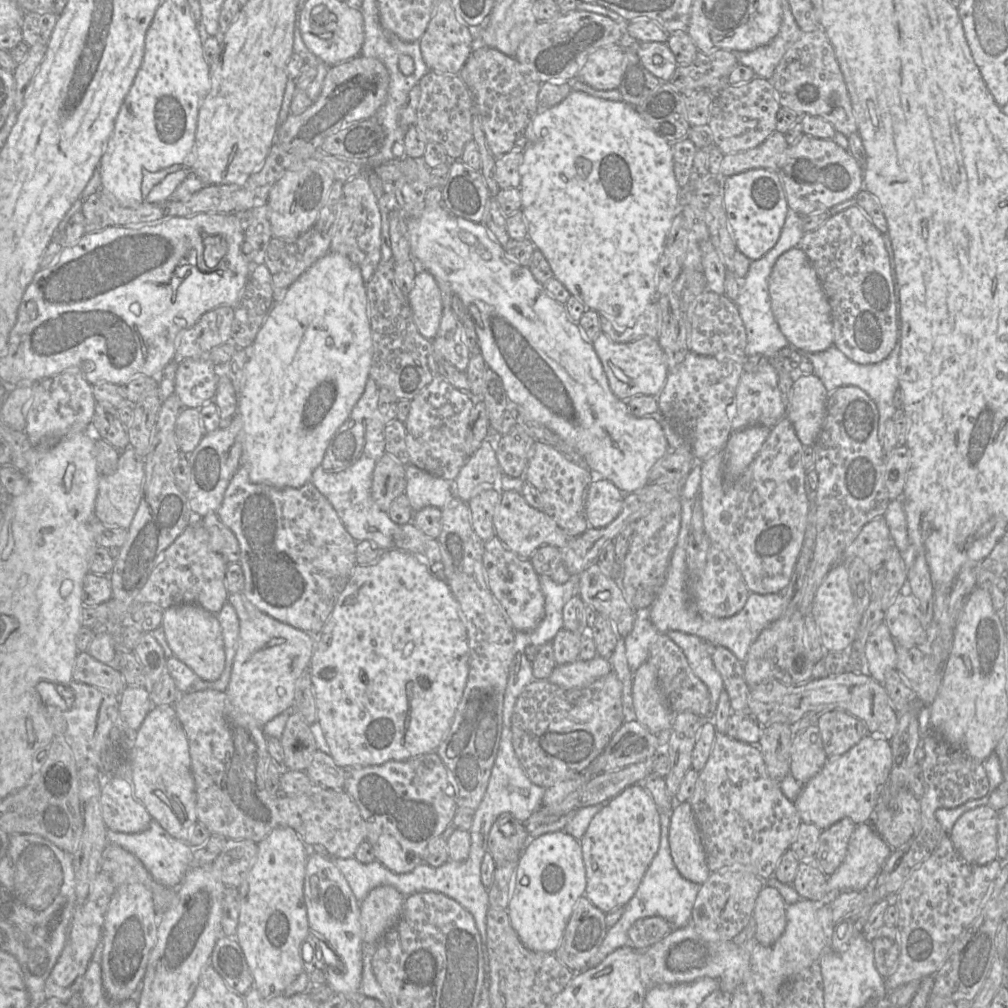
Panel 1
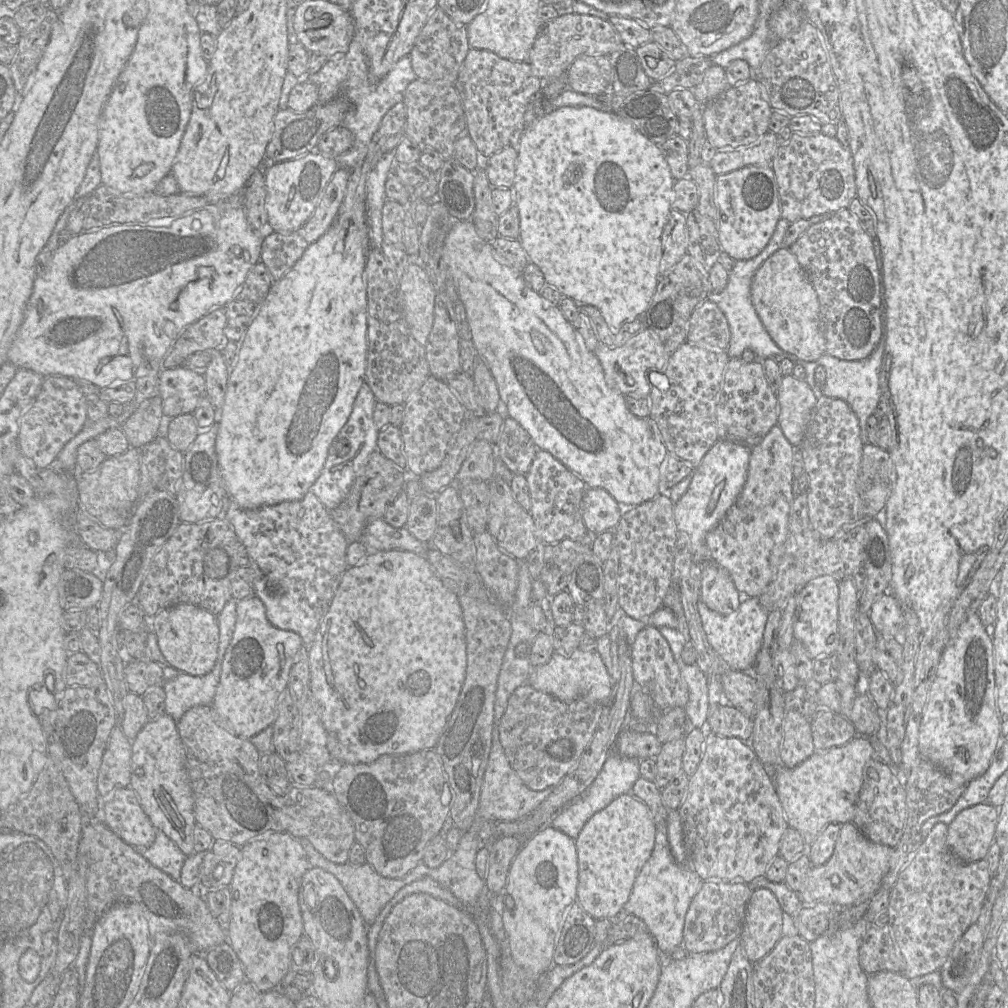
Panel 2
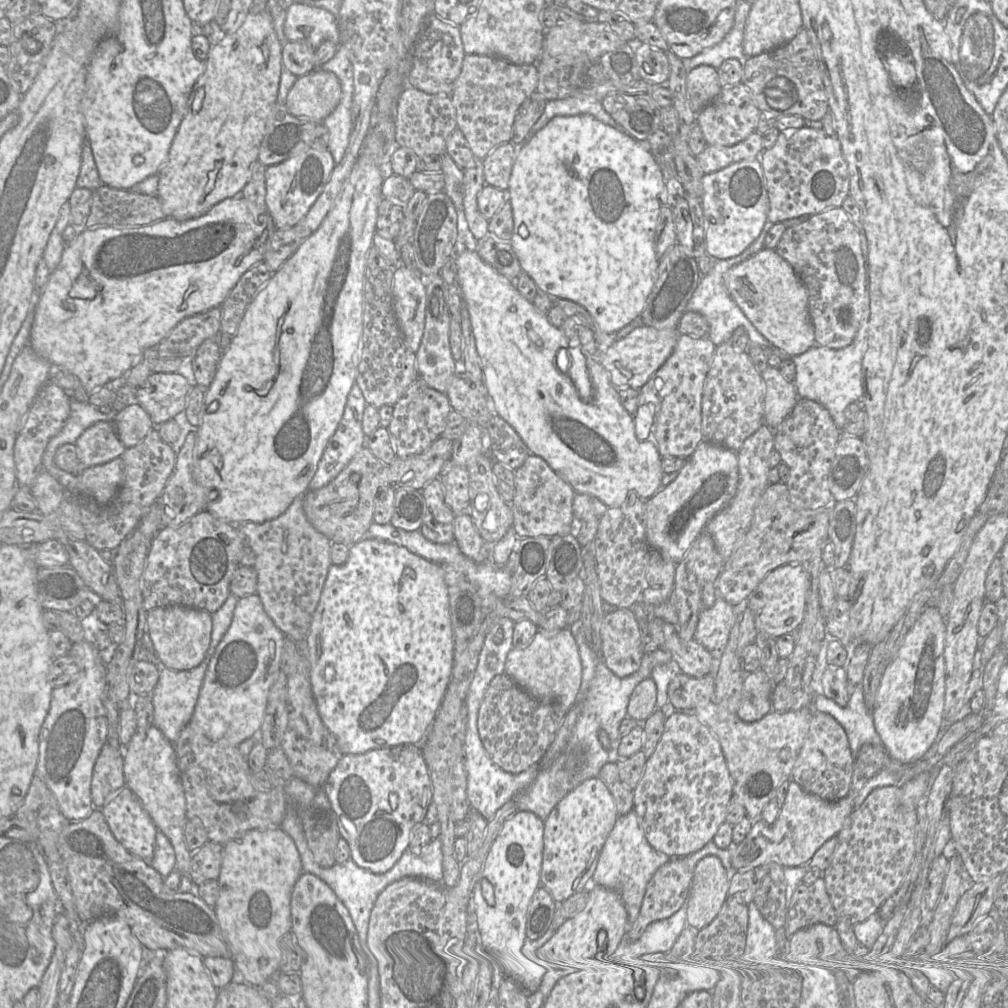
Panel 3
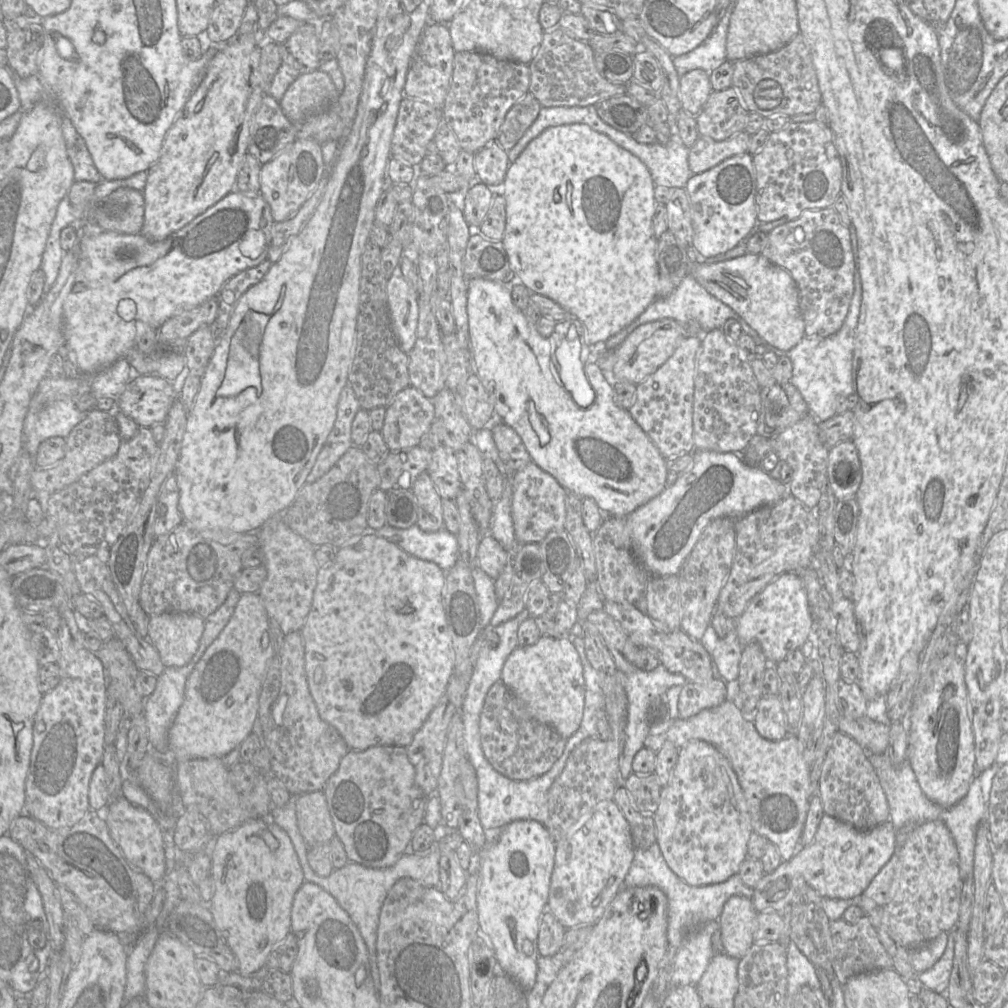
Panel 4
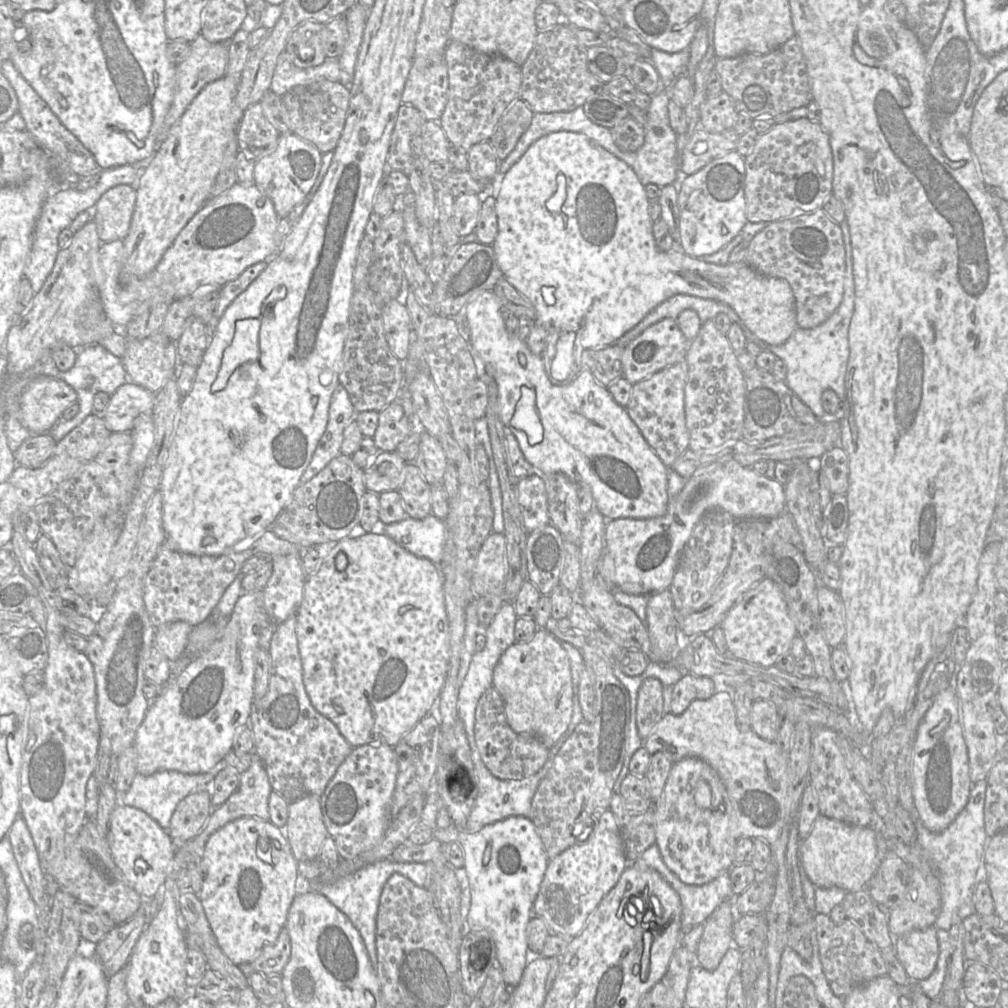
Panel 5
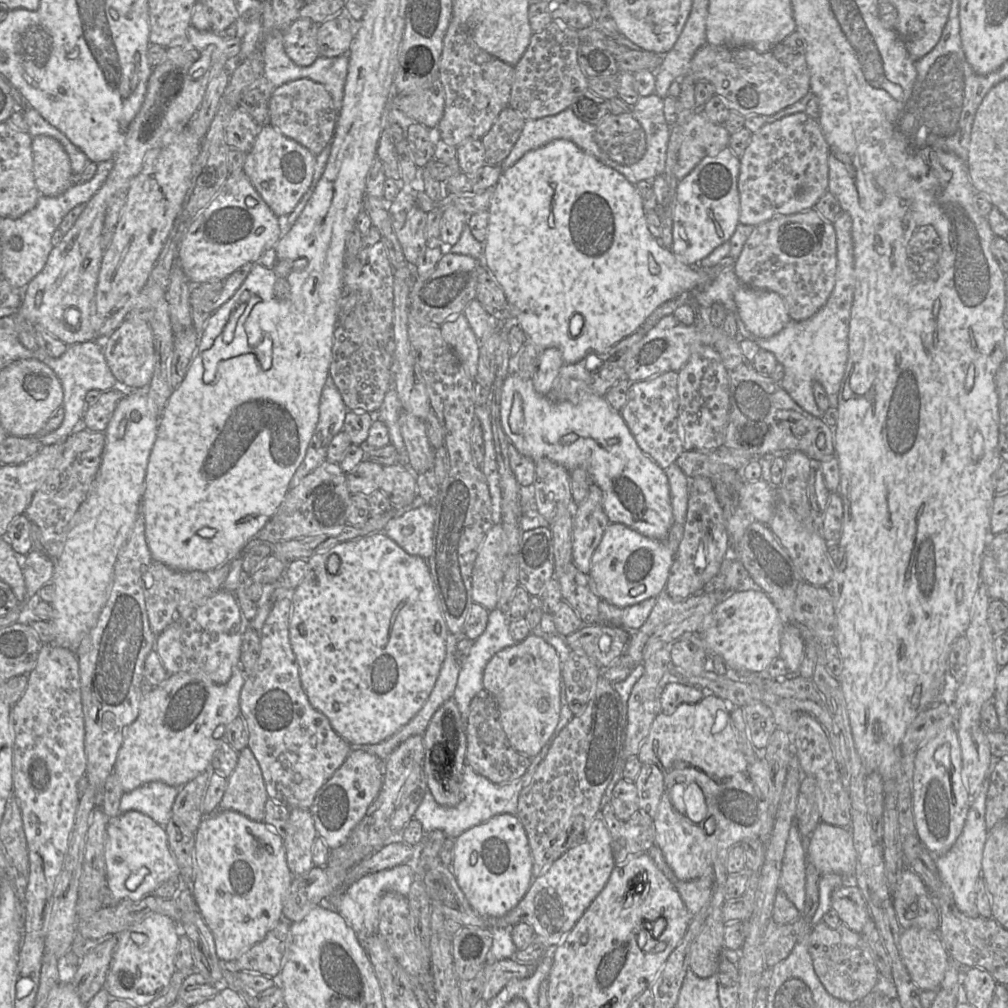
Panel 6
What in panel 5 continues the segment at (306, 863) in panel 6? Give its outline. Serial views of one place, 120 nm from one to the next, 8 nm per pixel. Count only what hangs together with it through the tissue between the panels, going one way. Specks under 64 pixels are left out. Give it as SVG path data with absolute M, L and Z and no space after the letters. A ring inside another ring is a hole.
M308 795L289 803L284 833L298 862L319 859L322 843L329 836L320 796Z

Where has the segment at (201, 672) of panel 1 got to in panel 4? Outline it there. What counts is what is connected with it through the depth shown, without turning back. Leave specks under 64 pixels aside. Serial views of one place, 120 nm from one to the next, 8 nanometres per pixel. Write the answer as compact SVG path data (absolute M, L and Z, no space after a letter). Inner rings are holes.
M189 612L149 616L147 638L165 667L182 667L192 659L203 634L204 620Z

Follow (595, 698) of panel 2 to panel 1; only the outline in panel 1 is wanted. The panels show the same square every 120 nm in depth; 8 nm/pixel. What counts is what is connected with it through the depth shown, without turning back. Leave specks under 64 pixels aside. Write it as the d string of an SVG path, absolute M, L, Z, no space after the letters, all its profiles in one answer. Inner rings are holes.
M596 655L586 661L576 659L567 664L555 665L547 680L565 689L582 688L611 671L608 660Z

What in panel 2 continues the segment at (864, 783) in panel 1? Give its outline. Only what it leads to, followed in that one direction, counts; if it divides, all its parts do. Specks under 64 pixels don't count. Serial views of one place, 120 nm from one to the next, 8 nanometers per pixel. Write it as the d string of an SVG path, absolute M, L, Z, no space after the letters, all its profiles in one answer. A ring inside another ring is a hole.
M860 734L842 746L816 750L794 768L778 766L773 782L786 820L789 827L800 832L808 846L829 823L844 824L852 821L855 804L863 783L863 768L870 759L877 759L874 755L869 736Z

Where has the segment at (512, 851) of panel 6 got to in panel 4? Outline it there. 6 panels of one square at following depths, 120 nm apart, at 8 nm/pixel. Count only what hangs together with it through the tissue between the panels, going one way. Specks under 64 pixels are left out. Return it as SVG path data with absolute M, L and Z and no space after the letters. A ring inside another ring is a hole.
M515 820L512 821L510 823L508 823L507 825L505 825L504 827L502 827L500 830L484 830L486 831L486 835L487 835L487 844L485 845L485 847L479 852L479 853L473 853L473 854L479 854L479 883L478 883L478 890L477 890L477 908L478 908L478 920L479 920L479 926L480 929L486 933L492 940L493 943L493 951L495 952L495 958L497 959L498 962L498 966L500 969L500 972L503 972L505 974L507 974L508 976L510 976L513 980L515 980L517 982L517 984L525 991L525 992L529 992L536 981L536 975L537 975L537 956L533 956L531 955L527 955L522 951L522 943L525 939L528 939L530 941L534 941L537 940L538 938L538 932L539 932L539 920L543 914L543 912L545 910L548 910L547 908L547 903L548 903L548 894L549 894L549 888L550 888L550 880L551 880L551 875L552 875L552 871L553 871L553 867L554 867L554 860L555 860L555 842L552 839L551 835L549 834L548 830L546 829L546 827L536 821L536 820Z

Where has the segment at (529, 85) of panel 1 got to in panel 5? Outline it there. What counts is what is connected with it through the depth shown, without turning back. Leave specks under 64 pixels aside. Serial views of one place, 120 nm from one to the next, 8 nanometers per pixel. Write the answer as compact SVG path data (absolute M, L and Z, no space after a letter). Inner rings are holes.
M454 40L445 48L444 61L448 70L449 97L438 122L452 146L468 151L474 144L489 141L506 109L520 99L521 66Z

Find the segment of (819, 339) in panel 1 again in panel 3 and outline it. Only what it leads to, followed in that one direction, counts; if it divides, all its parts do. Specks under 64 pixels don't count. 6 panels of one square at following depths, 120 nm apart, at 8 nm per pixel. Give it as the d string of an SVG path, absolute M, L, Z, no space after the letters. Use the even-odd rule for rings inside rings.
M763 248L731 267L723 279L730 296L773 346L794 357L816 345L808 290L793 267L776 250Z

